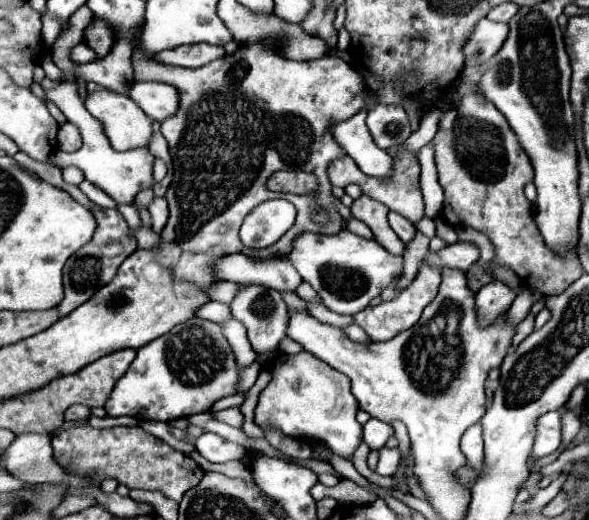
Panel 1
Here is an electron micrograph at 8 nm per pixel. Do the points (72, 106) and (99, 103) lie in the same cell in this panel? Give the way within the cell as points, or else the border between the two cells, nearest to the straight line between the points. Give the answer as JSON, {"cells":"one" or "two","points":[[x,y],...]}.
{"cells":"two","points":[[85,102],[87,110],[102,124],[103,134],[106,134],[110,145],[116,151],[124,152],[139,150],[139,148],[149,148]]}

